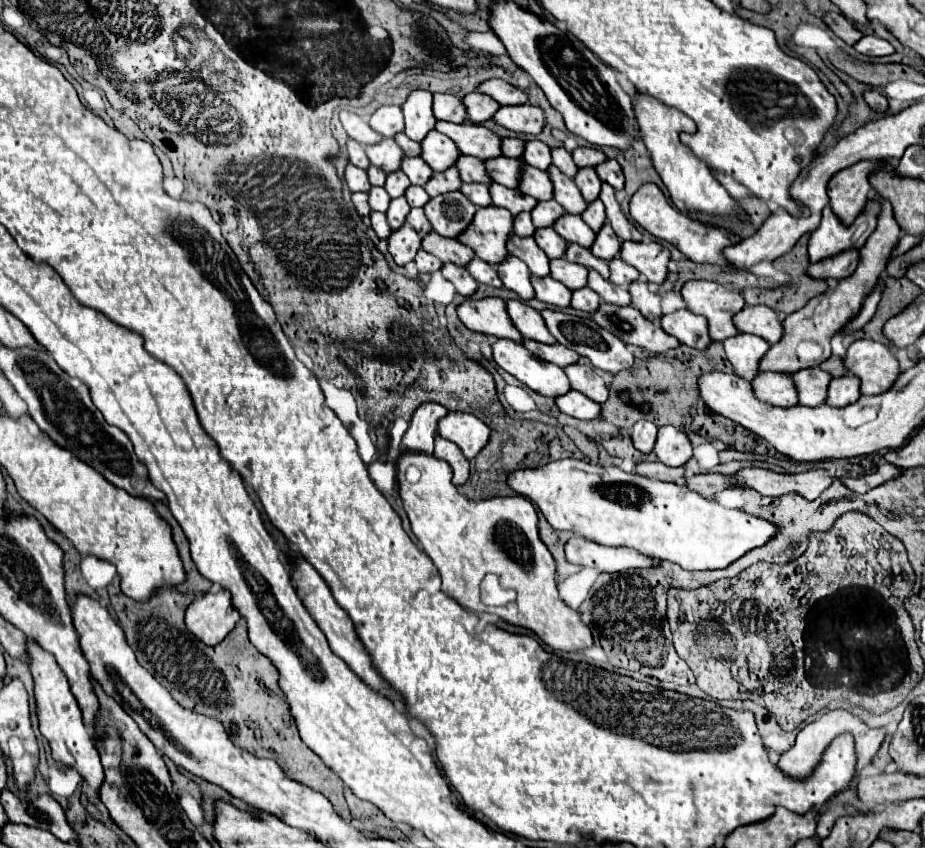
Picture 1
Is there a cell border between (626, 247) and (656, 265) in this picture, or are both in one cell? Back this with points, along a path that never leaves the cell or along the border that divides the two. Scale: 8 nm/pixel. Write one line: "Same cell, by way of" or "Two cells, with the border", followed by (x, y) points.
Same cell, by way of (637, 262)

